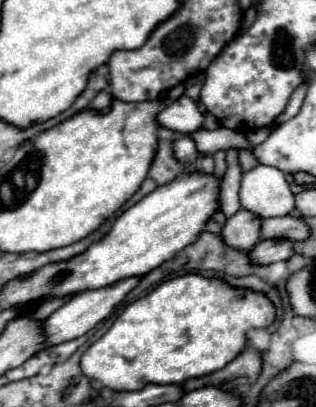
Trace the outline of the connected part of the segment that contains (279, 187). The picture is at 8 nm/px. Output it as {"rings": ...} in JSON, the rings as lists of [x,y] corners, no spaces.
{"rings":[[[255,166],[243,172],[239,198],[243,208],[261,218],[285,216],[295,210],[295,194],[291,194],[285,174],[271,166]]]}

